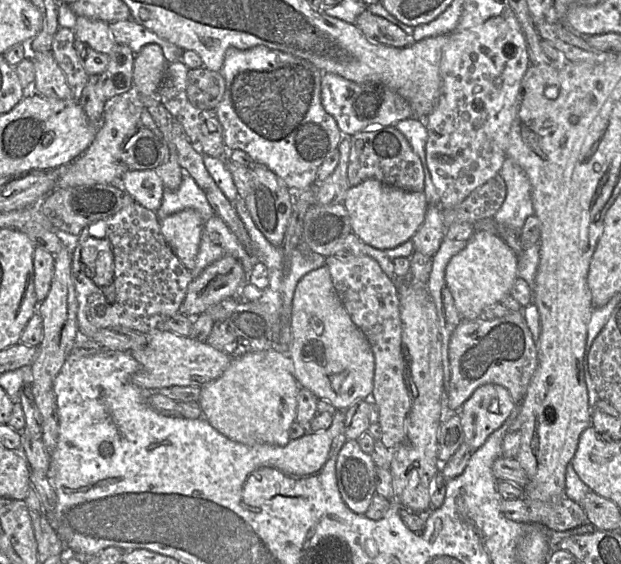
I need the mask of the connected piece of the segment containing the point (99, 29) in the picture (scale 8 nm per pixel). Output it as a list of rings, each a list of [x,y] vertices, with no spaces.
[[[77,17],[74,28],[76,38],[88,44],[97,52],[111,55],[115,41],[109,29],[109,23],[90,19],[86,17]]]

